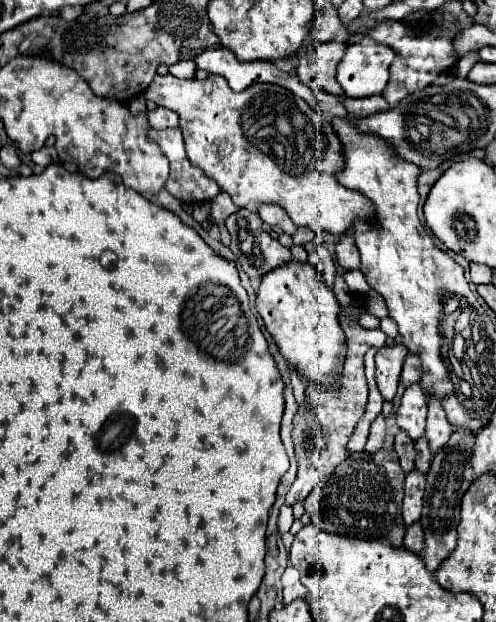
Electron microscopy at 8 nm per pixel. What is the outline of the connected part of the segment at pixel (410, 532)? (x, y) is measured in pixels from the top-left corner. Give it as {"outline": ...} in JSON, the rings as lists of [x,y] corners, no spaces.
{"outline":[[[415,522],[407,528],[405,532],[405,538],[403,538],[403,546],[411,552],[423,552],[423,528],[421,528],[421,522]]]}

